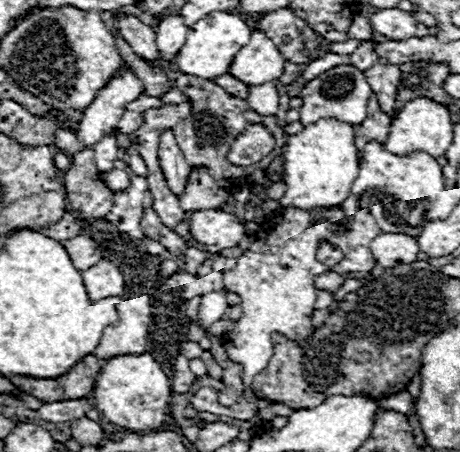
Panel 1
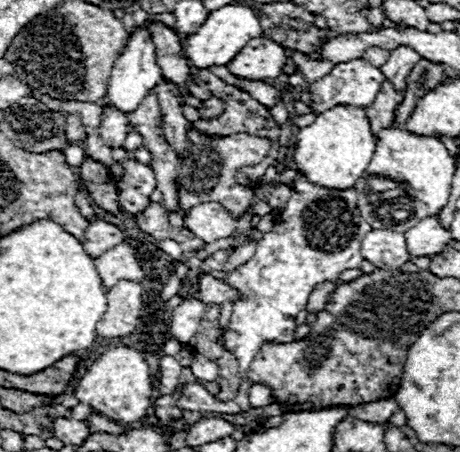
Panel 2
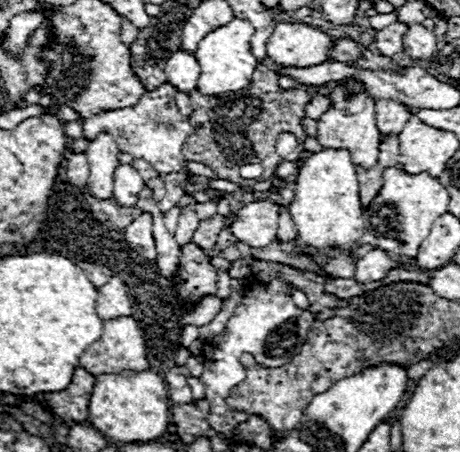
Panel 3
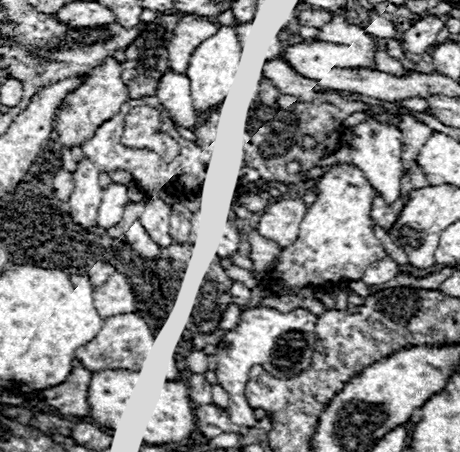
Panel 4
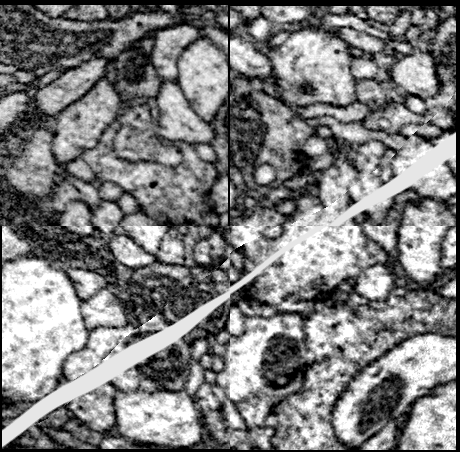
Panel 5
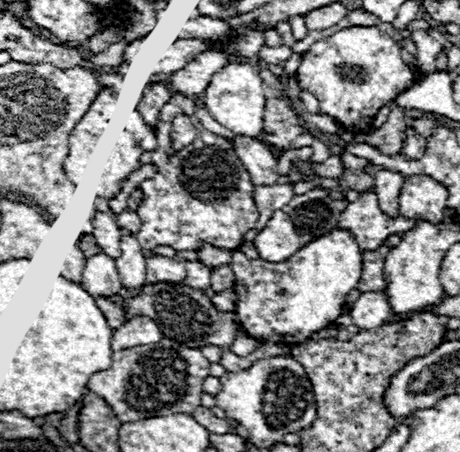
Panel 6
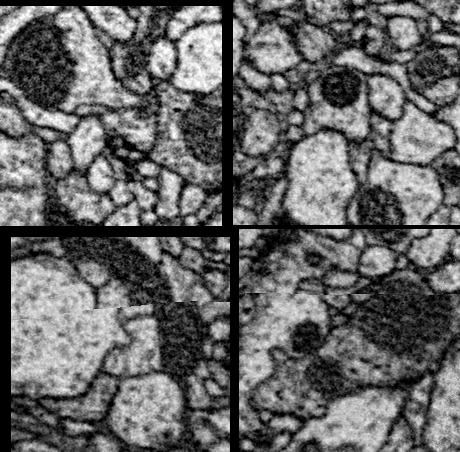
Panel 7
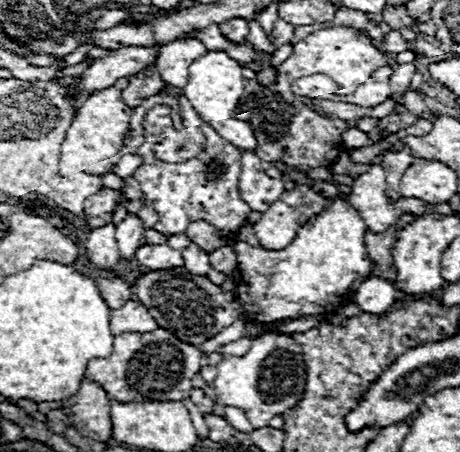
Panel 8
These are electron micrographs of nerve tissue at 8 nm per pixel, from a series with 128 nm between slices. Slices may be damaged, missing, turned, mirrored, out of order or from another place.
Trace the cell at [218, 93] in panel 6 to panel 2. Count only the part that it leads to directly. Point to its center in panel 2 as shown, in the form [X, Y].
[226, 32]

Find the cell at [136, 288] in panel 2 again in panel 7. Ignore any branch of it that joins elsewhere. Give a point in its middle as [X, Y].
[143, 355]

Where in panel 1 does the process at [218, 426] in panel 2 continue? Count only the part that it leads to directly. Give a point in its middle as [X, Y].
[213, 436]

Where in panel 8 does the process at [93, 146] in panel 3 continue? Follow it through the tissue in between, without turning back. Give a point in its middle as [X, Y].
[101, 248]

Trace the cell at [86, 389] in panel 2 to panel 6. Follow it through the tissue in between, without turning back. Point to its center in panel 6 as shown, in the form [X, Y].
[176, 441]

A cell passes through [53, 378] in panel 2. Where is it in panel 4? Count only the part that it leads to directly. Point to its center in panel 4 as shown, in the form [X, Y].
[71, 399]

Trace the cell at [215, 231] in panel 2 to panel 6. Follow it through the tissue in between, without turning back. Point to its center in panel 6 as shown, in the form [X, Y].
[307, 217]

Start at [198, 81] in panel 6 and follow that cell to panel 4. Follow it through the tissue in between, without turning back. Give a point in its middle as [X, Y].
[192, 30]

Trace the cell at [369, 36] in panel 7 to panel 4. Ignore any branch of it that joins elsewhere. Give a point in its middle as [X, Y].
[416, 41]

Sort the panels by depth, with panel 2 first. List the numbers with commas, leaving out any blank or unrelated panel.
2, 1, 7, 3, 4, 5, 8, 6

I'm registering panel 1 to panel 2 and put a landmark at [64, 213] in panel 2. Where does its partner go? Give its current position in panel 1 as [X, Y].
[52, 216]

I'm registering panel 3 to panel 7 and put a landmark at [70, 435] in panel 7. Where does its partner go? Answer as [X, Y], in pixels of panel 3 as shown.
[48, 424]

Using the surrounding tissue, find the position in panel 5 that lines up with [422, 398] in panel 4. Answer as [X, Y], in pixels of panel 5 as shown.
[414, 392]

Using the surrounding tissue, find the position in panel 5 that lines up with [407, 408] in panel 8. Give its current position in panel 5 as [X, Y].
[405, 402]

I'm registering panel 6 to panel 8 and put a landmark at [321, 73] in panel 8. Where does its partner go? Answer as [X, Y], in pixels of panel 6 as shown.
[340, 75]

